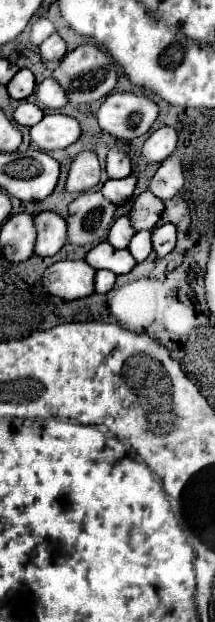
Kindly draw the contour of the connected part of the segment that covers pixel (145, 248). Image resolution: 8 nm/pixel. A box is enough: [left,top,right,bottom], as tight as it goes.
[128,230,152,262]

